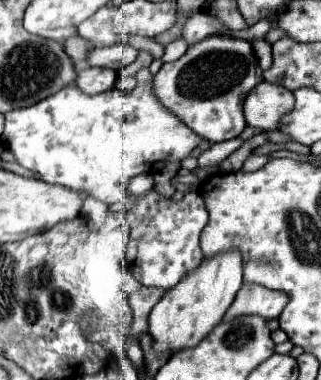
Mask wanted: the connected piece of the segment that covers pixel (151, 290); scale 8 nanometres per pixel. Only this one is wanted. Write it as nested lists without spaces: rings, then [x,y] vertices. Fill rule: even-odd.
[[[140,287],[138,291],[132,293],[130,297],[130,307],[132,307],[132,335],[140,341],[142,333],[148,333],[148,313],[150,309],[160,301],[164,295],[164,289],[156,287]]]

